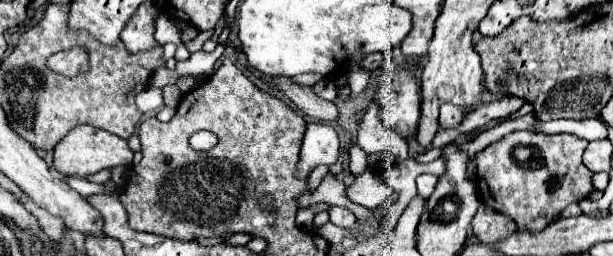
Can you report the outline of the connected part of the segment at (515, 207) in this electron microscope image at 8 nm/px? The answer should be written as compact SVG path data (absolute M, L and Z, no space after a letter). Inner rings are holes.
M513 132L503 140L487 146L477 154L477 188L481 202L495 208L501 214L511 216L519 230L539 232L553 224L563 208L581 200L593 190L593 172L583 164L581 156L587 148L587 140L573 134L533 134ZM519 148L525 154L519 156Z

